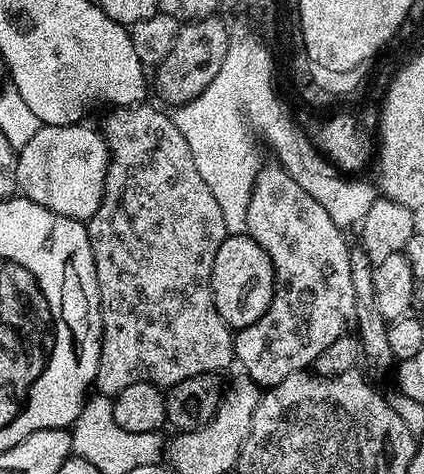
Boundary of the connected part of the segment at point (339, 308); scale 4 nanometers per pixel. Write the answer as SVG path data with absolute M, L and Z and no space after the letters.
M278 165L260 166L258 173L255 175L255 183L251 187L251 200L249 201L249 209L247 210L247 230L246 234L251 236L253 241L257 241L257 245L261 245L261 249L265 249L265 253L269 253L269 261L275 270L275 292L271 298L269 309L265 309L265 313L253 325L242 328L234 336L233 339L233 355L243 366L243 371L255 383L260 383L260 388L266 389L276 387L281 381L285 381L285 377L289 377L294 371L301 371L310 368L314 364L316 357L325 349L329 349L329 345L333 345L333 341L337 337L348 334L349 328L352 326L355 317L355 298L353 297L353 277L351 276L351 252L347 247L347 239L341 228L333 221L333 217L329 217L329 213L325 213L325 209L321 209L321 205L317 205L317 201L313 201L313 197L309 197L309 193L305 193L305 189L301 189L301 185L297 185L295 178Z

